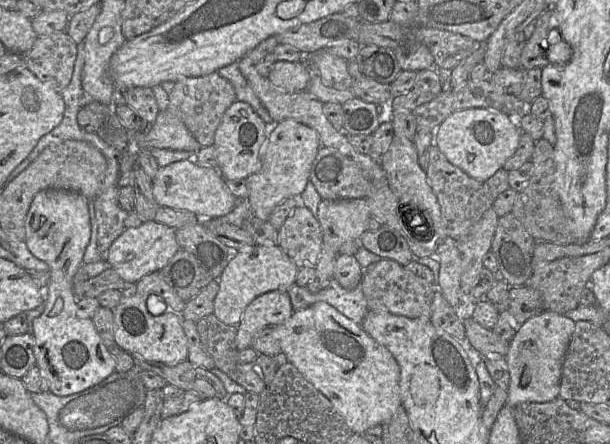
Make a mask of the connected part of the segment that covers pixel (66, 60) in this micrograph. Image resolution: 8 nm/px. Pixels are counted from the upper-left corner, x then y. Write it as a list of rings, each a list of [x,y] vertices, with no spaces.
[[[65,33],[38,36],[24,55],[24,65],[58,93],[69,85],[77,58],[77,44]]]

